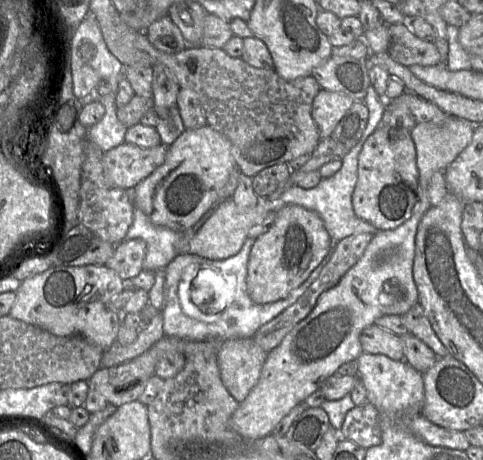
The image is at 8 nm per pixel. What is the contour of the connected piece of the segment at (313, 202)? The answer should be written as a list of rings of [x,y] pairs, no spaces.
[[[365,140],[359,142],[341,158],[341,168],[332,176],[322,178],[321,181],[311,189],[303,189],[297,185],[291,185],[286,188],[279,199],[281,205],[299,205],[308,210],[316,212],[322,219],[330,239],[336,243],[347,236],[369,232],[376,234],[377,230],[369,222],[359,218],[352,206],[352,194],[357,182],[358,156],[362,150]]]

